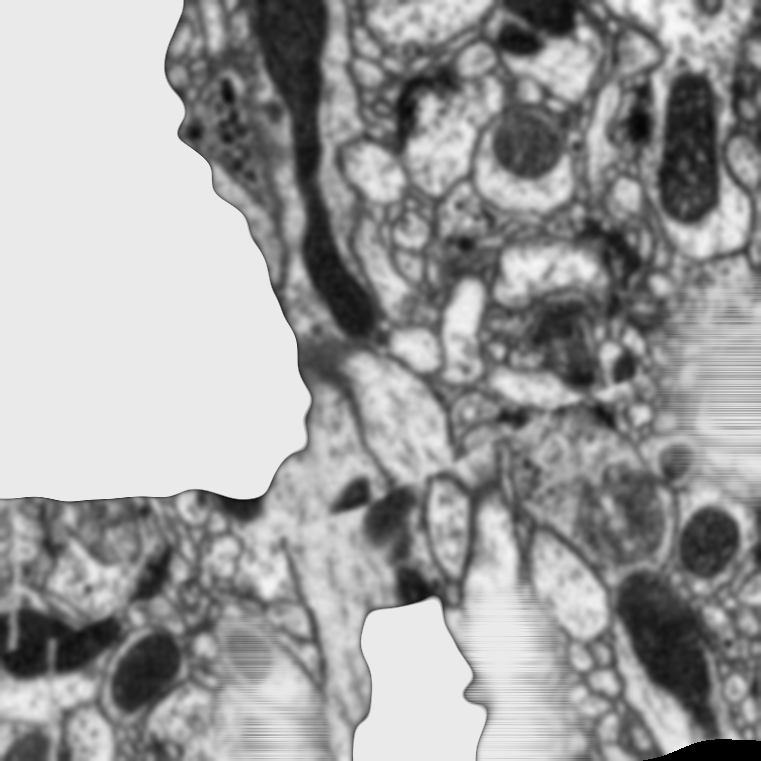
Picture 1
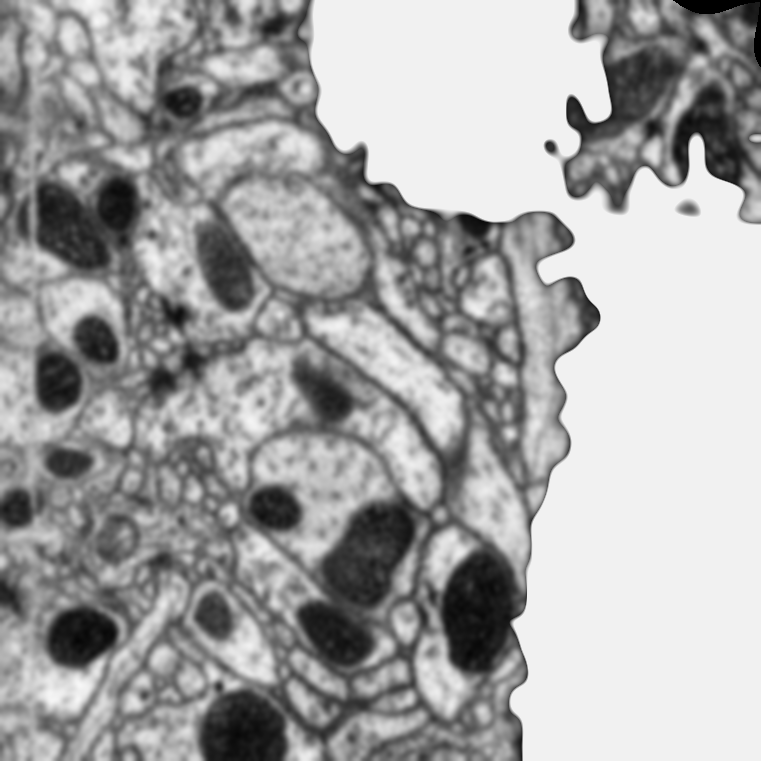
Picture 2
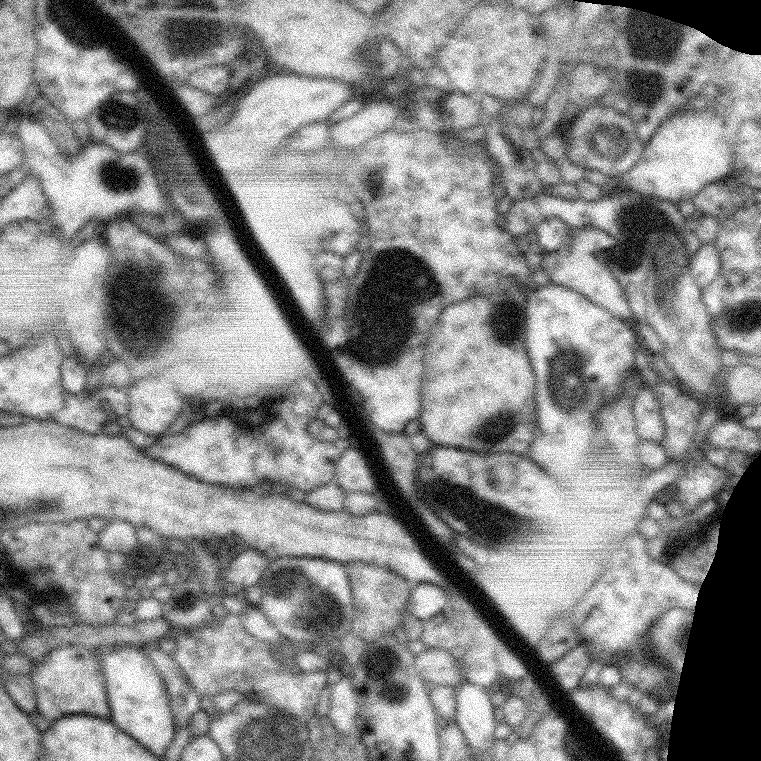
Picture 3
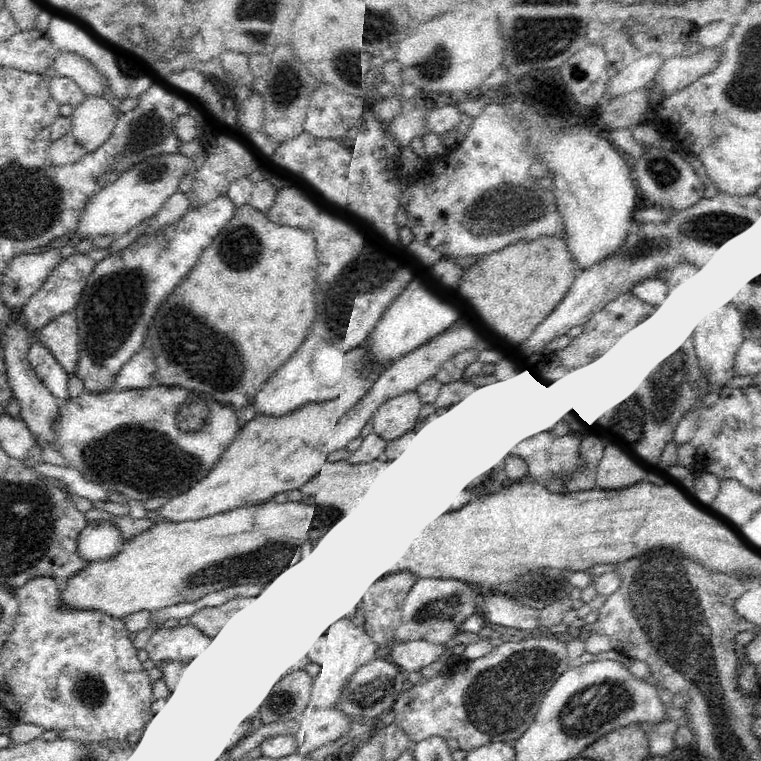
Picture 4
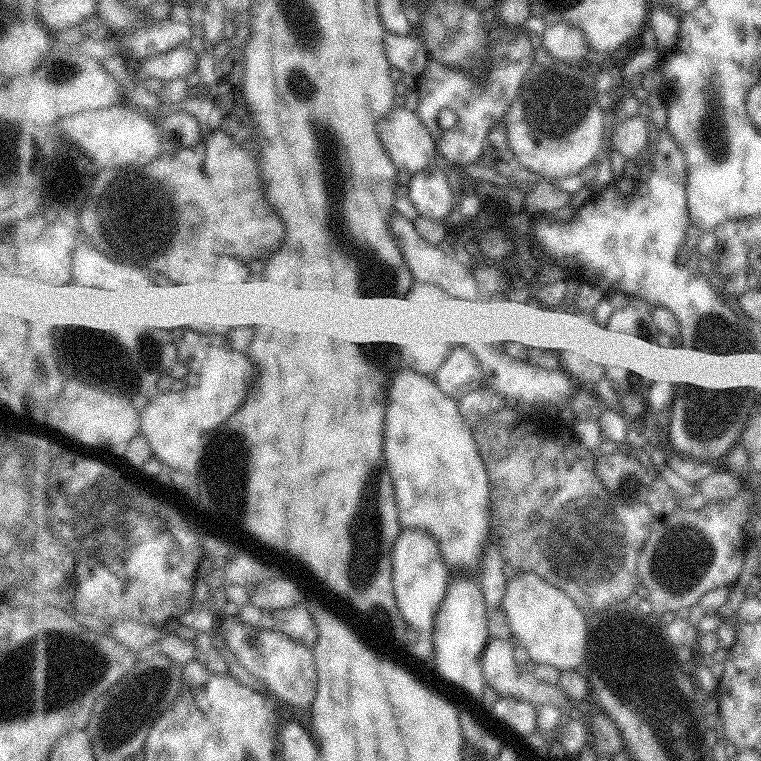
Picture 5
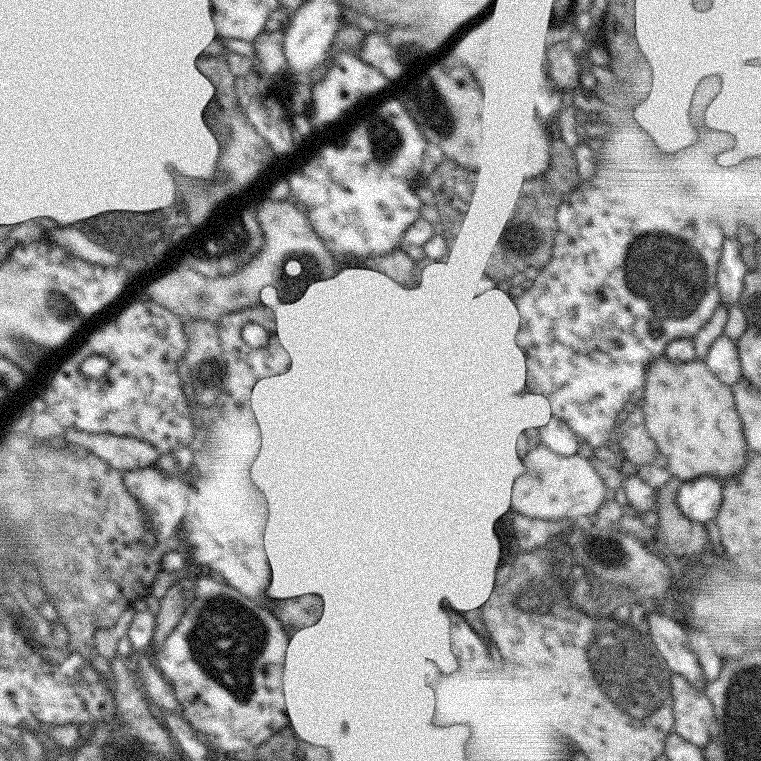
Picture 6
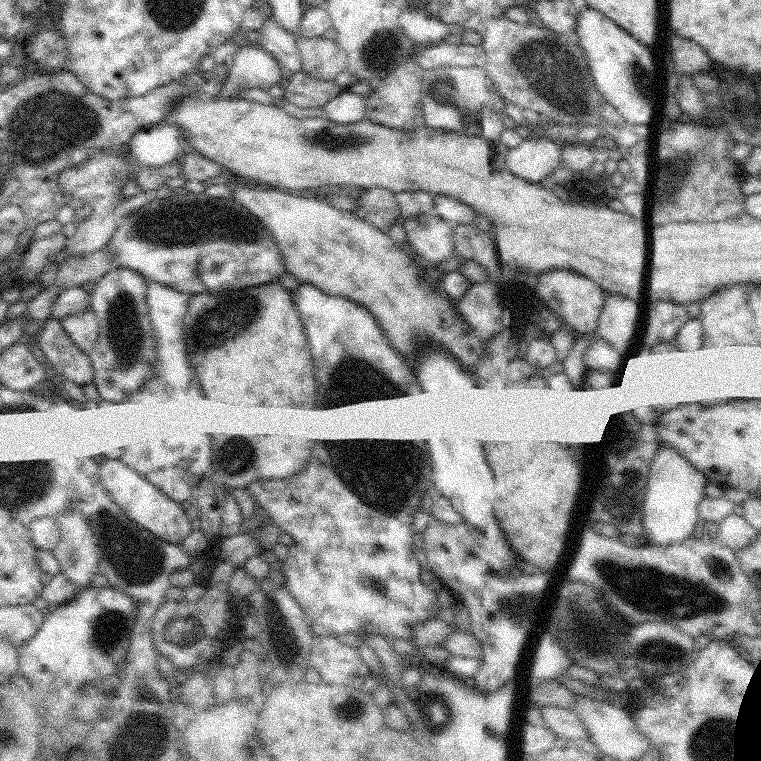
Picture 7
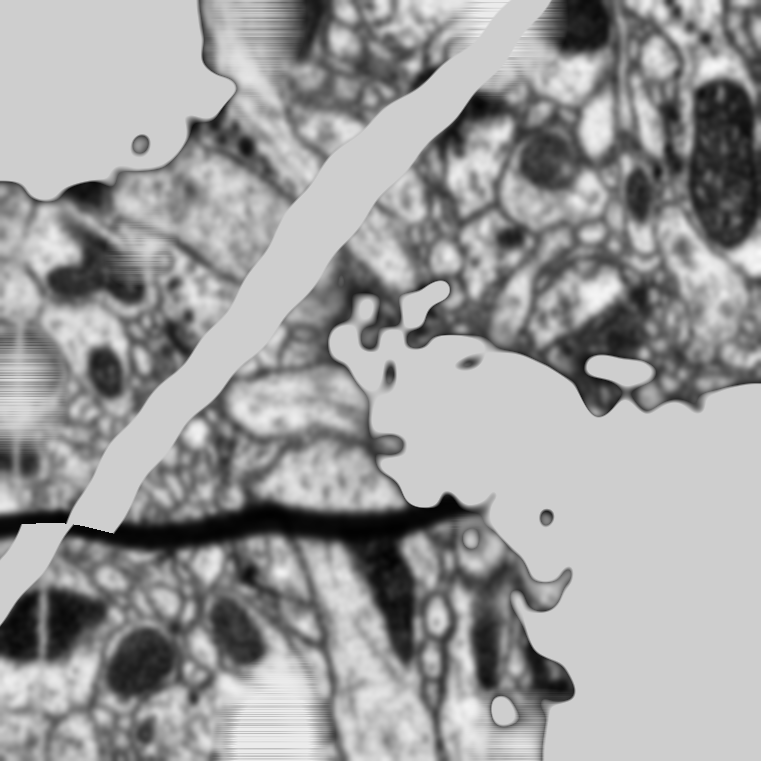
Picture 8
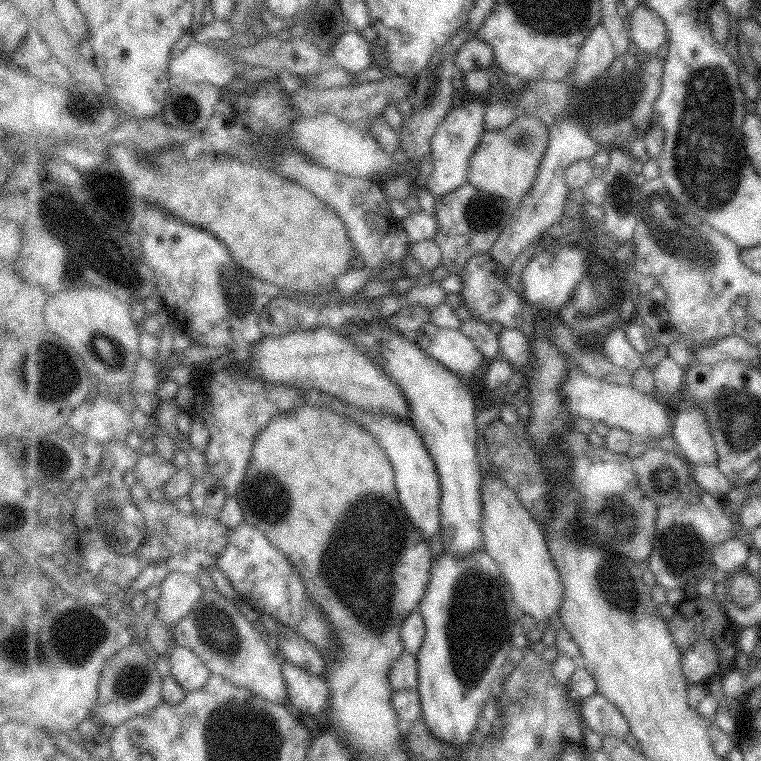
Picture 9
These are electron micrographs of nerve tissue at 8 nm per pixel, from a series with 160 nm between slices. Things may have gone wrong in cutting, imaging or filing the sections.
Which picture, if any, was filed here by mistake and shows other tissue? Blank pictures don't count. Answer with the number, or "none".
6

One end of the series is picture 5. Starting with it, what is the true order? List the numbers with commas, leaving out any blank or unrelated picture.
5, 1, 8, 9, 2, 4, 7, 3

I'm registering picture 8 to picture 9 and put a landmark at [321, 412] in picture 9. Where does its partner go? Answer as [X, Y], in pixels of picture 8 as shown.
[336, 457]

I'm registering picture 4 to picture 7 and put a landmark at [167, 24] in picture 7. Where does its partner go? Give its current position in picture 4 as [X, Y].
[85, 666]

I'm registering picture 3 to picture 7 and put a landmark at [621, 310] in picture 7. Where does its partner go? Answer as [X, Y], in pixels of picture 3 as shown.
[155, 431]

